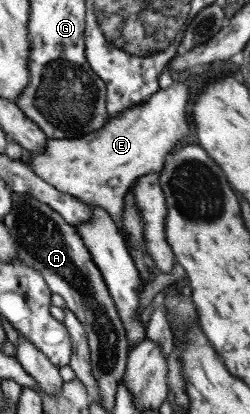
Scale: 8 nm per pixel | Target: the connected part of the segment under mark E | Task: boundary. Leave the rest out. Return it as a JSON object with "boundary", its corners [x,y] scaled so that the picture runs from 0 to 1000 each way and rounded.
{"boundary":[[[696,193],[684,208],[648,213],[572,251],[528,256],[476,280],[444,280],[408,312],[332,333],[196,336],[176,370],[120,367],[112,399],[236,459],[304,473],[340,493],[424,502],[508,580],[512,565],[488,551],[504,469],[556,428],[640,415],[684,362],[676,353],[740,333],[756,319],[756,295],[740,285],[756,246],[756,222],[732,196]]]}

